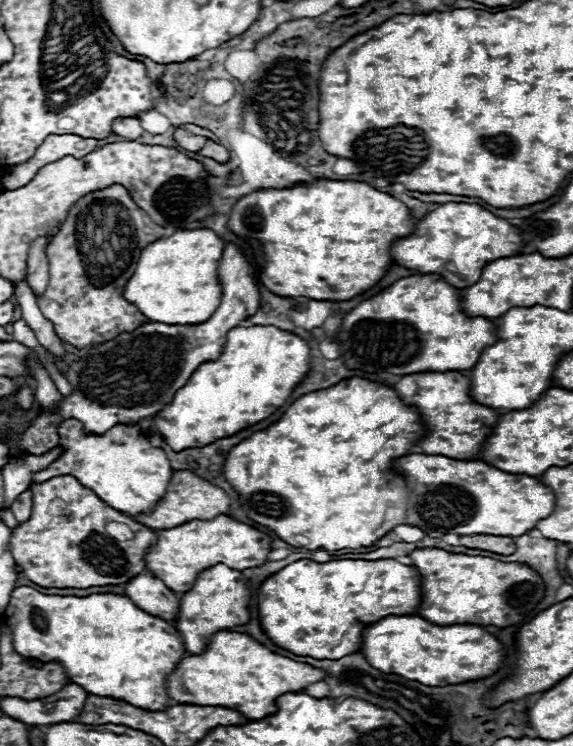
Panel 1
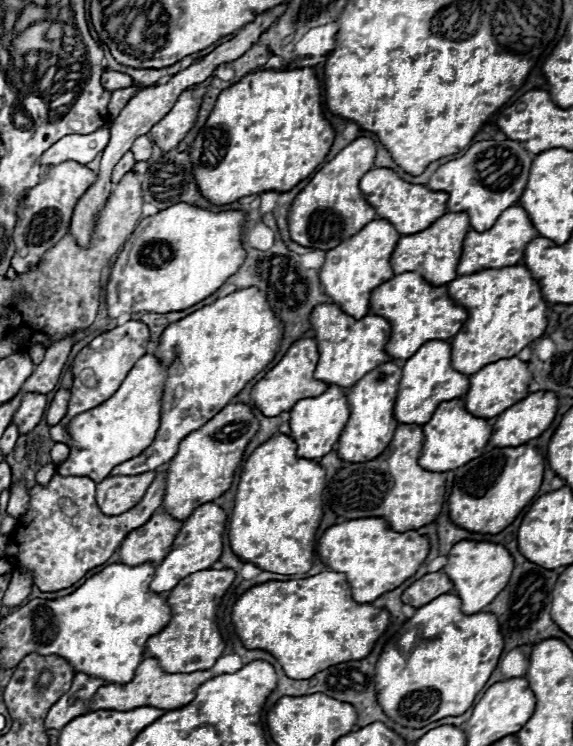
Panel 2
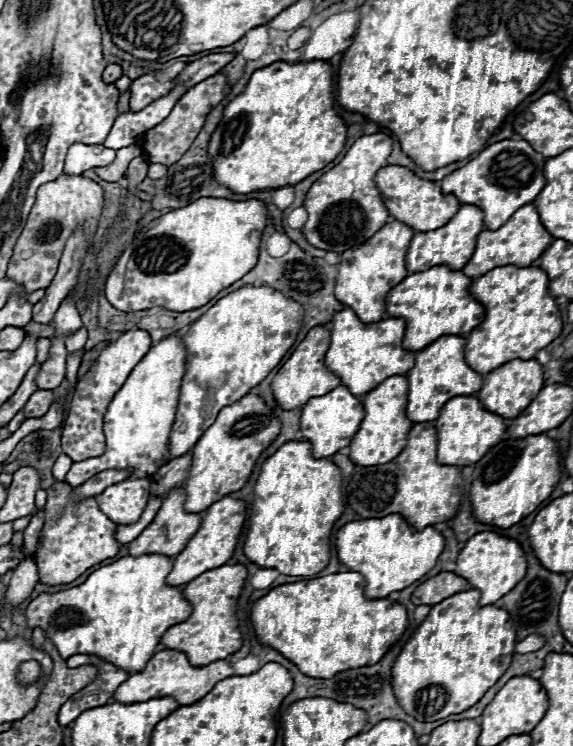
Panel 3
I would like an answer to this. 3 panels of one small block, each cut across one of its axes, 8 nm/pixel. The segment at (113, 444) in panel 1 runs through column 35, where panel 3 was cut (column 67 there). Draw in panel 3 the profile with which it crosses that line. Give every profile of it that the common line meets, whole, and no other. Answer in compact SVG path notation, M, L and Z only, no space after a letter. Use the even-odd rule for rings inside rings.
M170 334L160 340L150 352L136 364L124 386L112 398L104 414L104 436L106 452L98 458L88 458L74 462L66 474L70 486L80 486L88 478L104 470L130 470L134 478L146 478L156 474L156 470L168 462L168 438L172 432L172 422L176 418L180 384L186 374L186 350L182 336Z

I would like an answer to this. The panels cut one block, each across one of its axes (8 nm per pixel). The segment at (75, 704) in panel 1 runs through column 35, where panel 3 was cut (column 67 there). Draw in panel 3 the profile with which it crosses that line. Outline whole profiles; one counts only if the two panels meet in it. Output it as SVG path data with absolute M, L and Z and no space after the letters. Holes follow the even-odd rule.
M76 654L72 658L68 658L68 664L96 664L100 668L100 676L98 680L94 680L92 684L88 684L84 690L80 690L78 694L74 694L58 712L58 722L62 726L72 724L84 710L96 708L96 706L104 706L108 700L112 700L116 688L126 682L130 678L130 674L94 654Z

